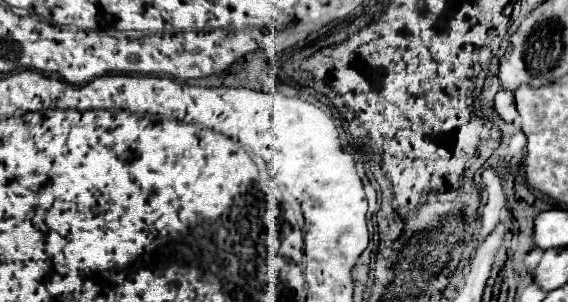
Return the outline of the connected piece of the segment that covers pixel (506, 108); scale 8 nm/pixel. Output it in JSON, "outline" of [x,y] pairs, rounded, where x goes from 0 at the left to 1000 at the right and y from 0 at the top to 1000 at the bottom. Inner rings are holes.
{"outline":[[[877,298],[873,325],[870,325],[870,358],[873,358],[877,384],[880,384],[887,404],[908,397],[912,371],[908,371],[908,344],[905,344],[905,305]]]}

